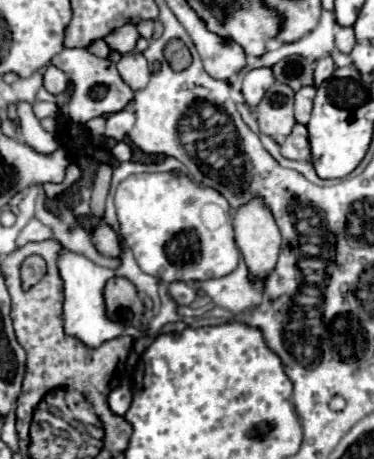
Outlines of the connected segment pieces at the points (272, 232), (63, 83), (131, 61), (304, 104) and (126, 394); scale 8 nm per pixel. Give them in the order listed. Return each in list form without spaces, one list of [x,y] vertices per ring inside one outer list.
[[[251,200],[249,204],[241,206],[233,216],[233,228],[235,228],[237,248],[241,250],[247,270],[249,270],[249,280],[251,282],[267,280],[269,274],[273,272],[273,266],[277,264],[277,256],[281,248],[281,234],[271,212],[263,206],[263,200]]]
[[[49,64],[47,70],[45,70],[45,74],[43,74],[43,86],[45,86],[47,92],[51,92],[55,96],[63,94],[65,88],[67,88],[67,76],[59,68],[55,68],[53,64]]]
[[[131,52],[131,54],[123,56],[117,62],[117,70],[133,92],[143,90],[149,84],[149,78],[151,78],[149,64],[141,52]]]
[[[305,86],[295,94],[295,120],[299,124],[307,124],[311,110],[313,110],[313,98],[315,98],[315,88]]]
[[[119,386],[109,394],[109,408],[113,414],[123,416],[131,404],[131,390],[129,386]]]

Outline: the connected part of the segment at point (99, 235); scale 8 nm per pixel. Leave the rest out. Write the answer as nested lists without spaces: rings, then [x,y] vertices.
[[[99,224],[99,228],[93,232],[93,242],[95,242],[97,250],[101,254],[105,254],[105,256],[117,258],[119,252],[121,252],[117,232],[111,226],[107,226],[107,224]]]

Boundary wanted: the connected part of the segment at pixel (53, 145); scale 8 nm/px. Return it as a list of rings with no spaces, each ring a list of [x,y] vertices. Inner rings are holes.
[[[19,104],[17,106],[17,116],[19,116],[19,124],[21,124],[21,140],[31,146],[33,150],[37,150],[39,154],[53,154],[53,150],[59,148],[59,142],[55,138],[55,134],[47,132],[39,118],[33,114],[31,104]]]

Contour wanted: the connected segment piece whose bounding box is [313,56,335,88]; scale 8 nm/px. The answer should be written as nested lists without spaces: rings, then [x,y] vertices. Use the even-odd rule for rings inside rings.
[[[325,56],[325,58],[319,58],[317,64],[315,64],[315,88],[321,86],[321,82],[325,78],[329,78],[329,74],[333,74],[335,70],[335,64],[333,64],[333,58],[331,56]]]

